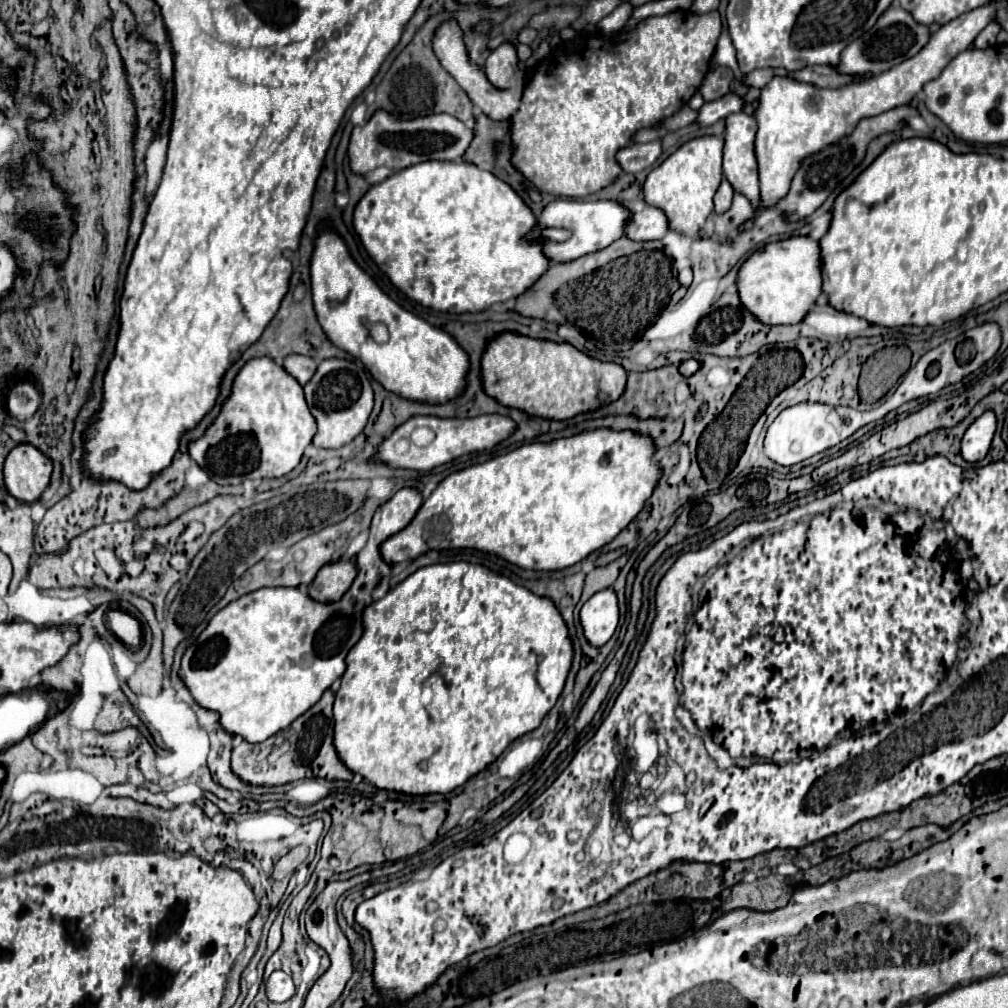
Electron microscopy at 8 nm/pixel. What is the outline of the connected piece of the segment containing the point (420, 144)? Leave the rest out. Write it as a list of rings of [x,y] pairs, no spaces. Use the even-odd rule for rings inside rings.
[[[376,111],[364,127],[354,127],[348,145],[348,155],[350,155],[352,171],[364,175],[380,165],[392,169],[398,167],[404,169],[430,159],[456,161],[464,155],[470,141],[472,141],[472,129],[452,115],[442,113],[442,115],[418,117],[414,121],[396,121],[390,113]]]

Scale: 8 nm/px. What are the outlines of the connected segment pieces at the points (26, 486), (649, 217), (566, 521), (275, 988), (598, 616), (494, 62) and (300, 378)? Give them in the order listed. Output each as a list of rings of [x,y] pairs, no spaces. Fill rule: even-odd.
[[[16,445],[4,463],[4,483],[8,493],[22,503],[38,501],[50,485],[52,467],[52,459],[34,445]]]
[[[644,207],[640,213],[634,213],[628,227],[626,237],[634,241],[652,241],[662,239],[668,233],[668,217],[658,207]]]
[[[592,429],[592,431],[576,433],[572,437],[554,439],[550,443],[534,441],[534,443],[528,443],[528,445],[520,445],[518,449],[514,449],[506,455],[498,455],[498,457],[492,457],[484,463],[478,463],[478,465],[466,467],[462,471],[450,473],[432,491],[432,495],[424,501],[424,505],[420,507],[420,511],[412,519],[410,527],[404,527],[400,533],[392,535],[390,539],[386,539],[382,543],[382,547],[380,547],[382,557],[384,557],[386,563],[402,563],[408,557],[418,557],[420,553],[424,553],[428,549],[438,549],[440,551],[440,549],[454,549],[454,547],[470,547],[470,549],[480,549],[480,551],[494,553],[498,557],[504,557],[506,561],[516,563],[522,569],[542,569],[542,571],[566,569],[570,565],[580,563],[590,553],[604,547],[606,543],[610,543],[644,509],[644,503],[650,499],[650,495],[654,493],[654,489],[656,489],[656,485],[662,477],[662,465],[660,465],[660,461],[654,461],[654,453],[656,453],[656,443],[654,443],[654,439],[648,439],[648,435],[632,435],[632,431],[612,431],[612,429]]]
[[[274,971],[266,981],[266,995],[274,1003],[284,1003],[294,995],[294,981],[284,971]]]
[[[602,589],[594,593],[580,611],[580,621],[584,627],[586,639],[600,647],[604,645],[616,631],[620,621],[620,609],[618,609],[618,597],[614,589]]]
[[[502,43],[500,47],[496,47],[484,63],[484,71],[486,71],[488,81],[496,89],[508,89],[510,81],[514,77],[514,63],[516,61],[518,61],[518,57],[516,57],[514,45]]]
[[[290,355],[284,361],[284,369],[292,377],[296,377],[296,381],[300,385],[306,385],[308,379],[312,379],[312,375],[316,373],[316,367],[318,367],[318,363],[312,357],[306,357],[306,355]]]

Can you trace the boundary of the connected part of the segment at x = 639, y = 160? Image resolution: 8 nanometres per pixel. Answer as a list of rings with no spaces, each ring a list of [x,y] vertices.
[[[660,141],[650,143],[634,143],[630,147],[624,147],[616,153],[616,161],[620,163],[624,173],[638,173],[646,167],[650,167],[662,153]]]

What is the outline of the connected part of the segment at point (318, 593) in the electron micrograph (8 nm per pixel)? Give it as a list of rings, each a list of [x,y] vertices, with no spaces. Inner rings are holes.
[[[350,559],[326,563],[310,585],[310,597],[320,603],[338,601],[350,589],[356,577],[356,565]]]

